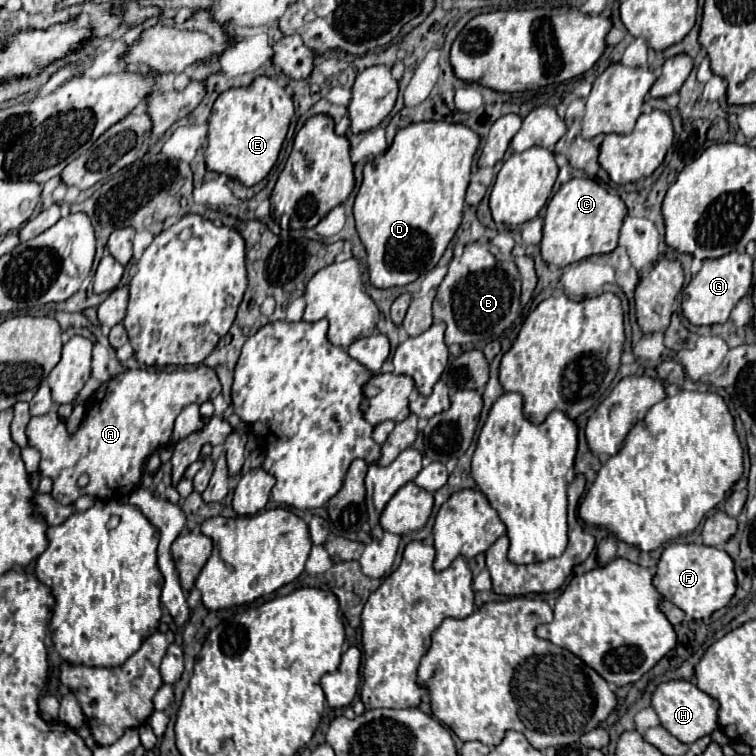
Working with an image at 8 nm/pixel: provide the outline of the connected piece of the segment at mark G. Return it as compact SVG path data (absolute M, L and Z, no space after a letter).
M730 252L720 258L704 260L702 270L684 288L682 312L694 326L710 326L726 322L730 318L732 308L750 290L750 284L752 284L752 258L746 252L744 254Z

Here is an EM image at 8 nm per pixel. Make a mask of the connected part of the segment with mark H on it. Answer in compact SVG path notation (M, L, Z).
M668 680L658 684L652 692L652 708L656 710L660 724L684 744L692 744L718 728L718 702L688 680Z

